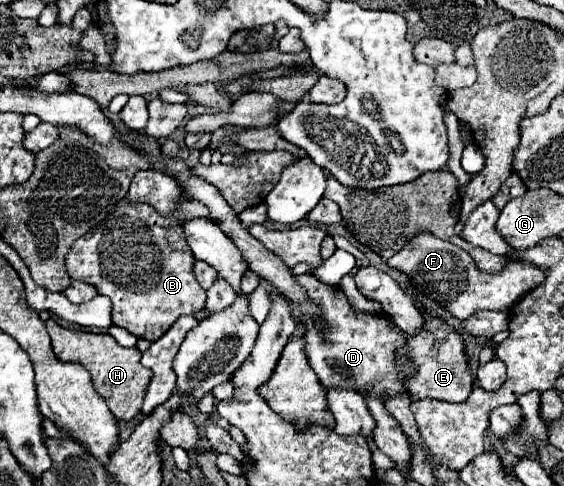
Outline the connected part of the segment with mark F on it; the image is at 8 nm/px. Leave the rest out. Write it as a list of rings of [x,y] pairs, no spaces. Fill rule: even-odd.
[[[431,233],[417,235],[399,253],[387,259],[387,265],[405,273],[423,295],[431,297],[435,303],[445,307],[455,319],[467,319],[479,309],[509,311],[519,301],[519,297],[529,293],[535,285],[543,283],[545,279],[543,269],[523,261],[509,261],[499,273],[499,277],[483,273],[475,267],[475,261],[467,251],[453,243],[441,241]]]

